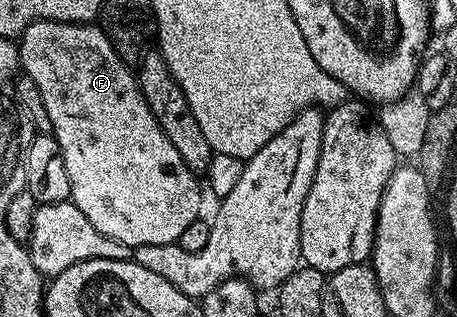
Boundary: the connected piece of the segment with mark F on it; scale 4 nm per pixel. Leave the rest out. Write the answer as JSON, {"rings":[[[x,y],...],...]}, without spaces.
{"rings":[[[36,20],[30,26],[26,26],[24,32],[20,33],[18,47],[23,75],[29,76],[34,82],[34,86],[38,86],[38,94],[42,94],[42,106],[46,106],[46,114],[50,118],[52,127],[50,134],[62,150],[62,162],[66,162],[66,174],[70,178],[70,190],[72,191],[70,203],[78,206],[78,210],[82,210],[82,214],[86,214],[86,219],[94,225],[94,230],[98,230],[98,234],[106,234],[106,238],[114,238],[114,242],[122,242],[133,250],[138,246],[177,243],[182,230],[186,230],[186,226],[190,226],[190,222],[201,219],[200,188],[202,192],[202,184],[201,181],[200,184],[196,181],[199,180],[197,173],[191,172],[186,166],[186,162],[182,162],[178,150],[174,150],[174,146],[170,143],[170,138],[166,138],[158,118],[154,118],[154,114],[142,94],[139,79],[134,75],[133,69],[125,64],[124,59],[114,50],[107,31],[95,23],[67,24],[57,20]]]}

